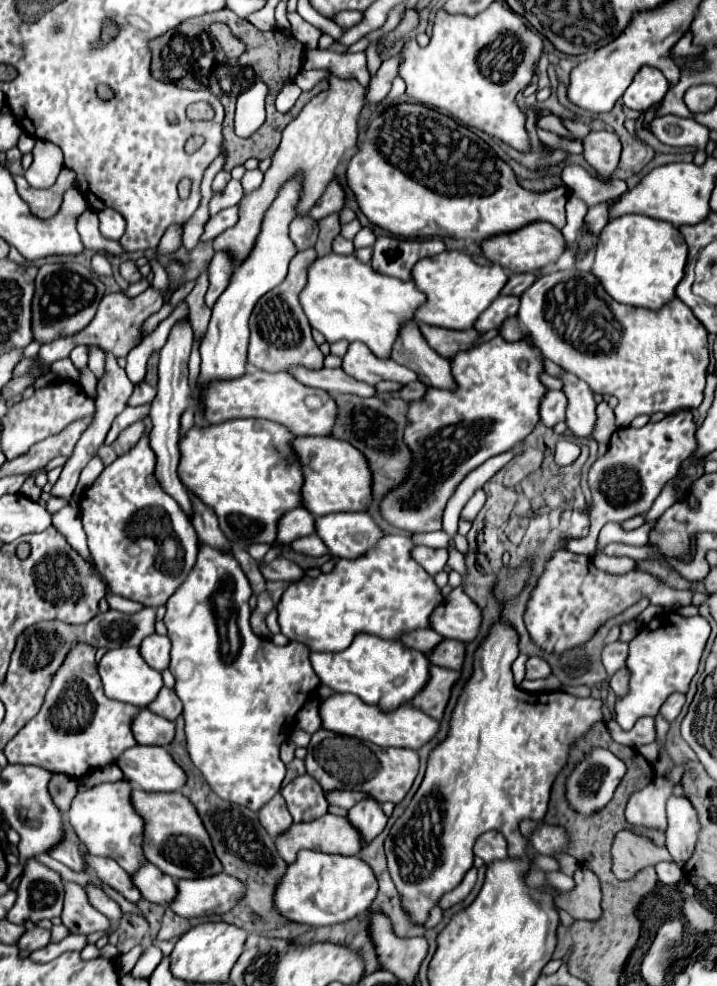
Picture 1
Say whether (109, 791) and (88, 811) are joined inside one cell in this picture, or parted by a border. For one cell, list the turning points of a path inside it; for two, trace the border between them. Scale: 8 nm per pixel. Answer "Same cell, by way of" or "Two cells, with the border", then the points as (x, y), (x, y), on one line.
Same cell, by way of (100, 803)

